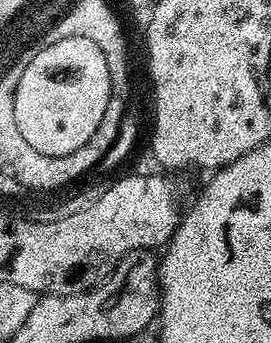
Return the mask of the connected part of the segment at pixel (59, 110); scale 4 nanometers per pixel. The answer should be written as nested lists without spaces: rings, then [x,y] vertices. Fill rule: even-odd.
[[[79,35],[42,49],[40,56],[24,67],[16,88],[16,127],[20,127],[20,135],[24,135],[36,151],[53,157],[63,157],[76,151],[76,147],[84,147],[84,143],[96,135],[96,127],[102,125],[104,107],[110,105],[110,78],[112,72],[104,59],[104,51],[100,51],[92,39]]]

